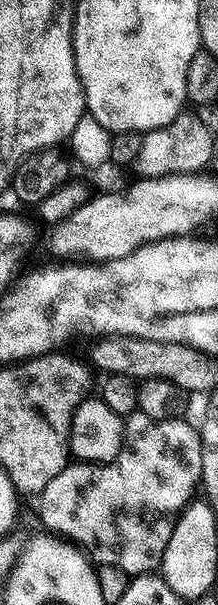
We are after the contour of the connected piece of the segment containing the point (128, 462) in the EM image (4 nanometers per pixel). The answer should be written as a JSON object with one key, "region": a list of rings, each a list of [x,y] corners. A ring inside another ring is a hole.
{"region":[[[131,409],[125,413],[119,414],[120,430],[118,431],[118,439],[111,452],[104,458],[83,457],[82,454],[73,452],[65,457],[64,462],[54,470],[44,482],[40,484],[40,488],[35,490],[34,497],[40,500],[40,509],[45,518],[49,521],[58,521],[62,525],[67,525],[75,536],[83,541],[84,546],[88,548],[89,553],[100,565],[109,565],[110,567],[118,567],[122,571],[126,571],[129,579],[139,579],[141,577],[153,576],[156,572],[156,560],[158,559],[158,551],[162,551],[162,543],[166,543],[166,539],[170,535],[170,531],[174,531],[174,527],[180,520],[184,518],[185,513],[191,508],[190,501],[195,491],[198,491],[198,484],[201,482],[200,477],[200,446],[198,440],[198,429],[195,424],[193,426],[188,421],[183,421],[183,416],[177,415],[170,417],[166,421],[158,419],[150,419],[146,415],[142,415],[142,411]]]}

